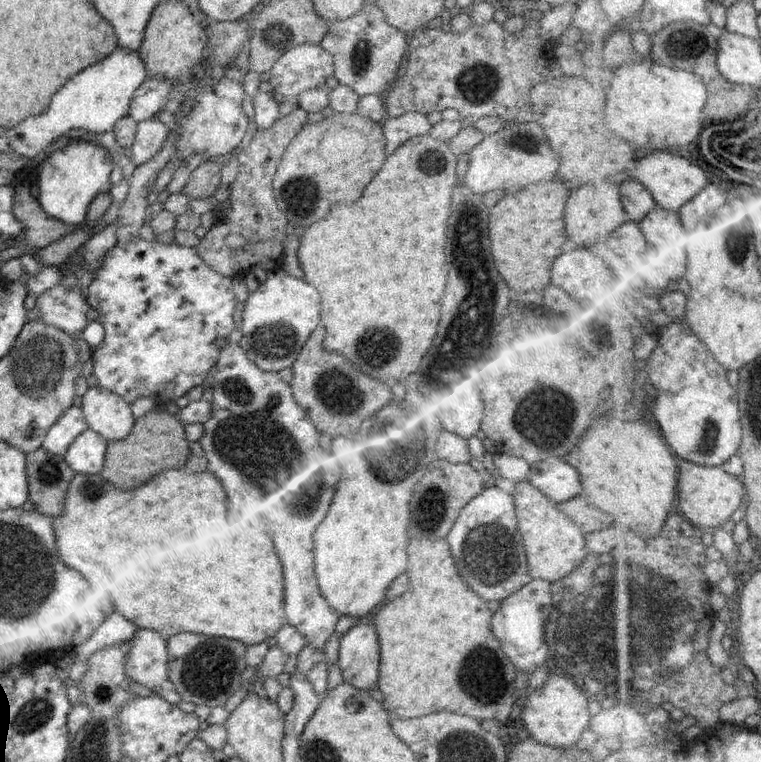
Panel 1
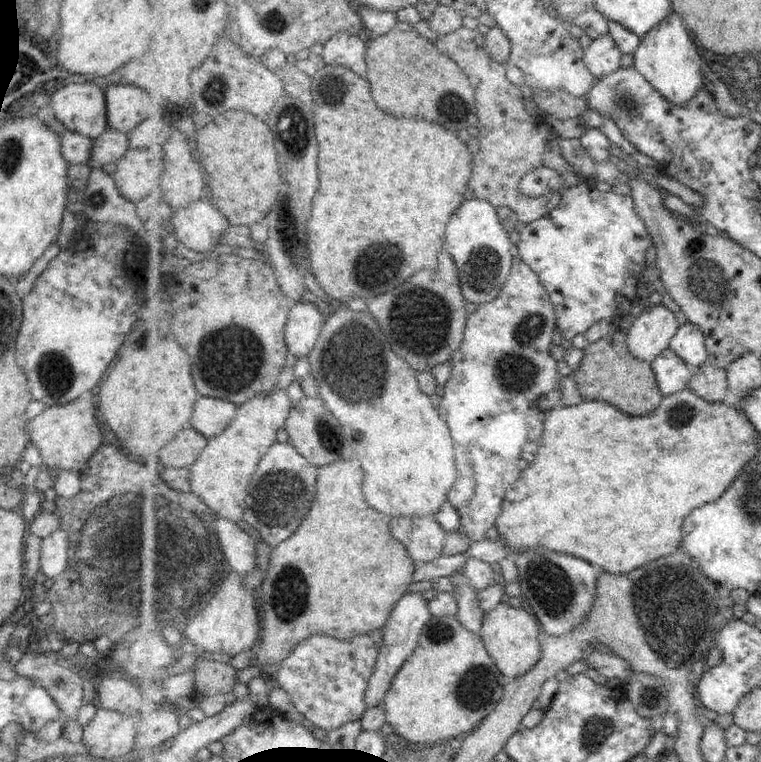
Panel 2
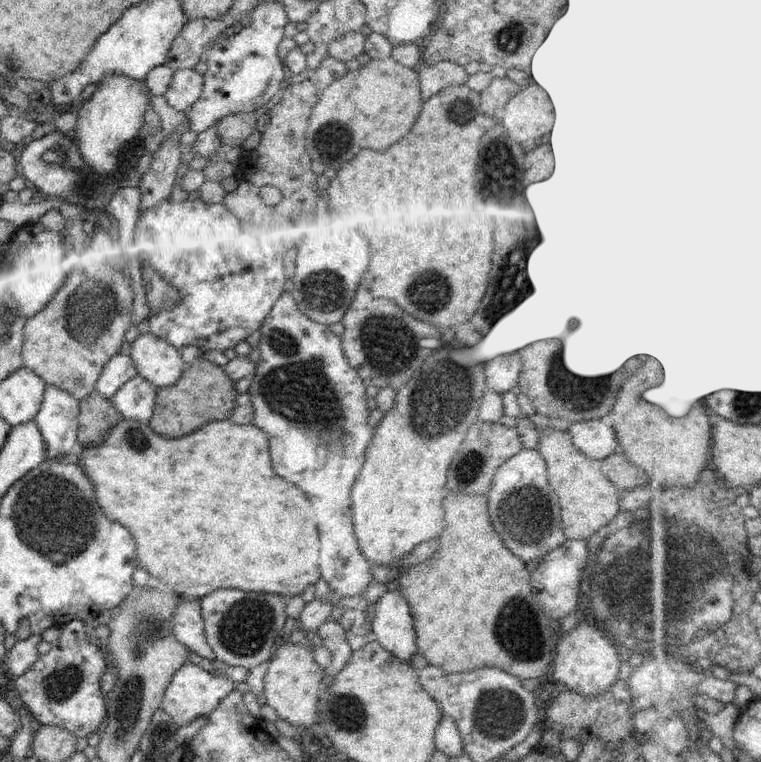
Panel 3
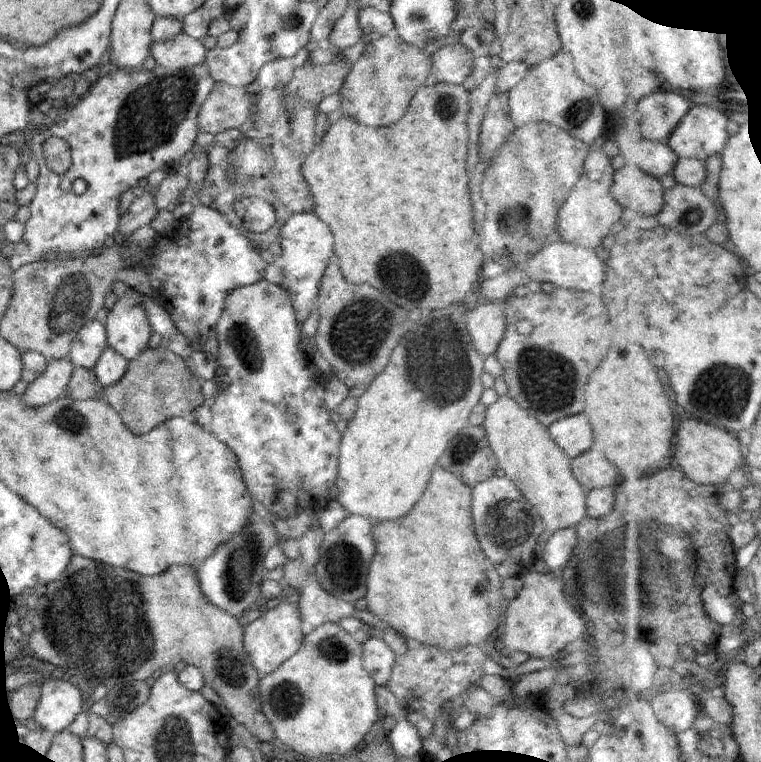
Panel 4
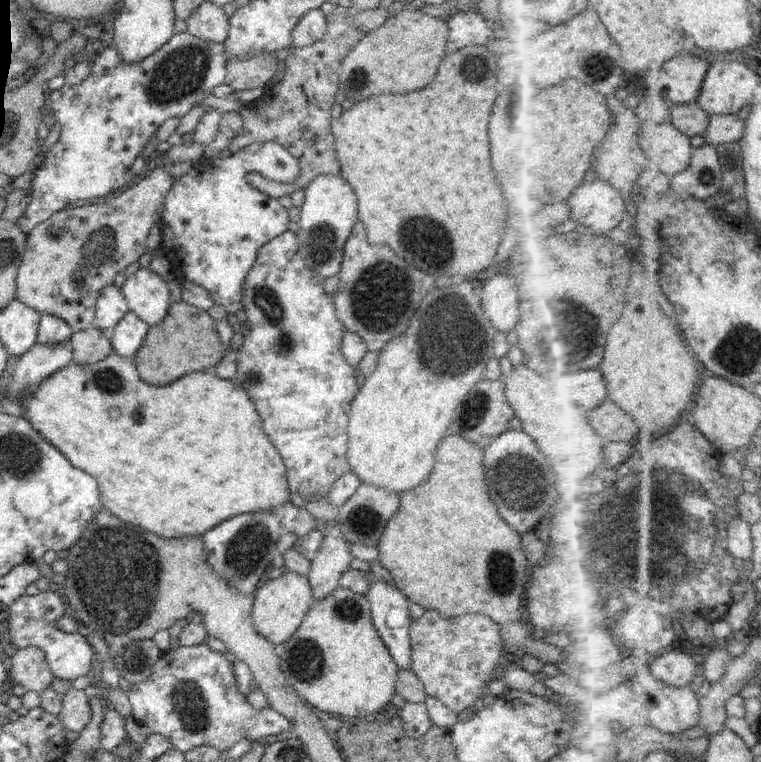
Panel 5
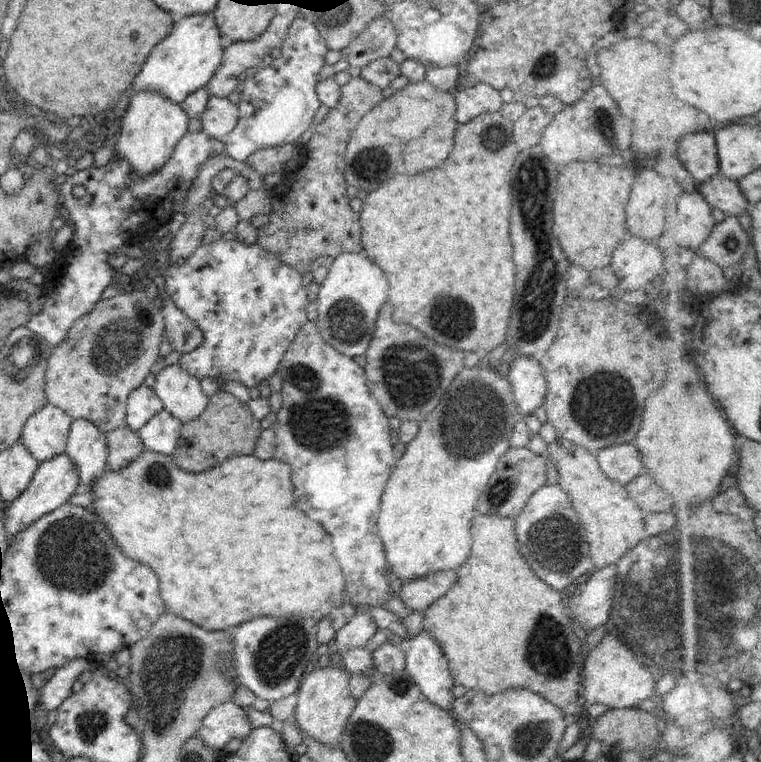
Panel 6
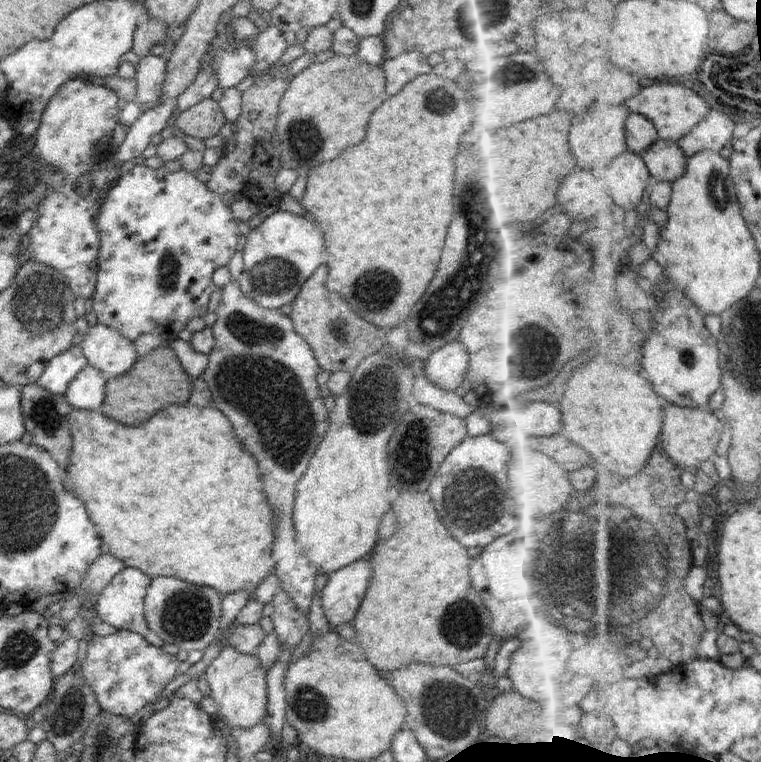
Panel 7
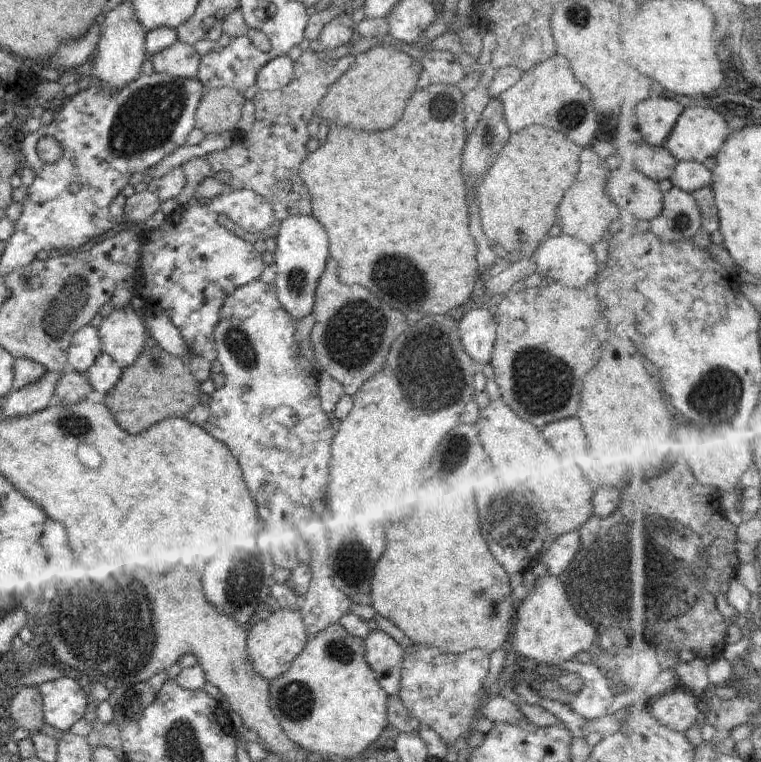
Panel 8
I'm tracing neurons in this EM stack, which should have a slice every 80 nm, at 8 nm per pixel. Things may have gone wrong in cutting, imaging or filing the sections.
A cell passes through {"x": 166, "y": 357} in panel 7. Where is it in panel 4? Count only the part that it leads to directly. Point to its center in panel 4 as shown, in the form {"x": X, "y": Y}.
{"x": 159, "y": 386}

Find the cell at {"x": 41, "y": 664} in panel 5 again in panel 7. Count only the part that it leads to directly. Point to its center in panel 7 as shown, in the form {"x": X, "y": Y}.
{"x": 2, "y": 731}

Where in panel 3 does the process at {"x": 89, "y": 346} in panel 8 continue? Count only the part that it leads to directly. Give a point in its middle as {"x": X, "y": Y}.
{"x": 121, "y": 368}

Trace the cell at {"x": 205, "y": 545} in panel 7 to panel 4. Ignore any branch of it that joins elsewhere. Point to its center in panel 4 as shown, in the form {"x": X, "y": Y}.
{"x": 158, "y": 501}

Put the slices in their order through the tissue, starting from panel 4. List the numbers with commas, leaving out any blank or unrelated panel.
4, 8, 5, 2, 6, 3, 1, 7

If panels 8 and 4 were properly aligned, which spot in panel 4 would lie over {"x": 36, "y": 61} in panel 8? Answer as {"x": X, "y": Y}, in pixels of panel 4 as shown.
{"x": 42, "y": 60}

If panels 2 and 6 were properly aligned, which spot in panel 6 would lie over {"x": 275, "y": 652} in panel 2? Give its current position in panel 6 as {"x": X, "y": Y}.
{"x": 563, "y": 698}

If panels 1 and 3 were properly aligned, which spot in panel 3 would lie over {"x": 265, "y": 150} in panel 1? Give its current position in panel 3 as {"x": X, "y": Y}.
{"x": 297, "y": 104}

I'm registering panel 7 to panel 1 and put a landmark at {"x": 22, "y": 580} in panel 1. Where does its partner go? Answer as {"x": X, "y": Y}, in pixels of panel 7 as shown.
{"x": 19, "y": 510}

